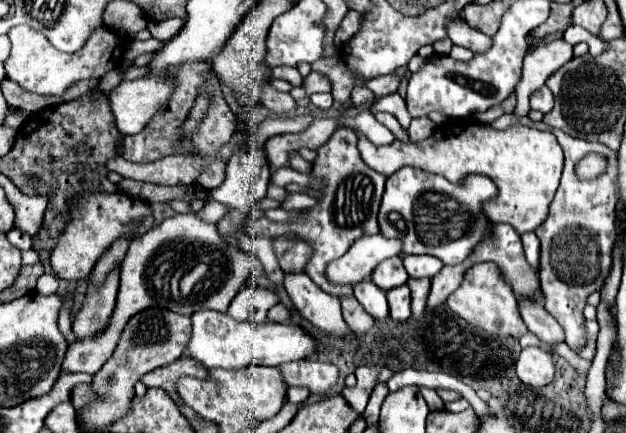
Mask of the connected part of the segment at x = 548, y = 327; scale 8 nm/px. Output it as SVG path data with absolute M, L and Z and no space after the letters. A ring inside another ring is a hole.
M521 301L519 311L521 311L521 317L523 317L527 329L533 335L537 335L543 343L555 345L565 339L561 325L557 325L557 321L553 317L549 317L549 313L545 311L545 307L539 301Z

